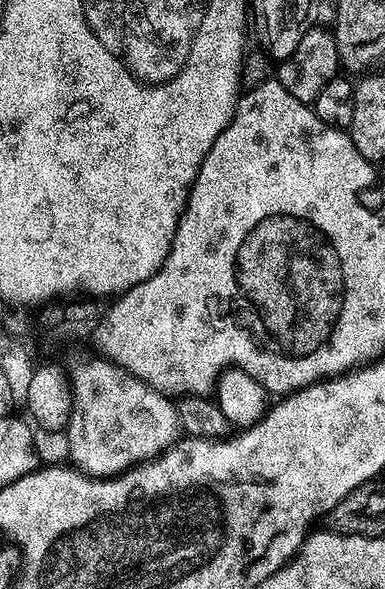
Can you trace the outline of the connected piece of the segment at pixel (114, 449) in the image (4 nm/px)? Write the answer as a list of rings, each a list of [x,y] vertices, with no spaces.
[[[94,358],[83,364],[70,377],[71,417],[65,429],[70,463],[84,476],[110,478],[121,472],[130,472],[137,464],[150,462],[163,455],[180,439],[179,409],[176,401],[162,392],[153,390],[146,382],[129,374],[124,368],[116,368],[110,360]]]

